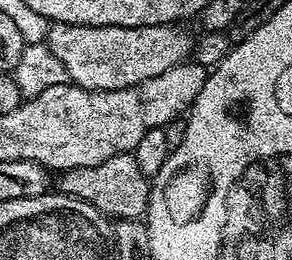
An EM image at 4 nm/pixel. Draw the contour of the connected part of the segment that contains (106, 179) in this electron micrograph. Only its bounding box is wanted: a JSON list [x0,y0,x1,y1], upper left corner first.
[55,152,151,221]

